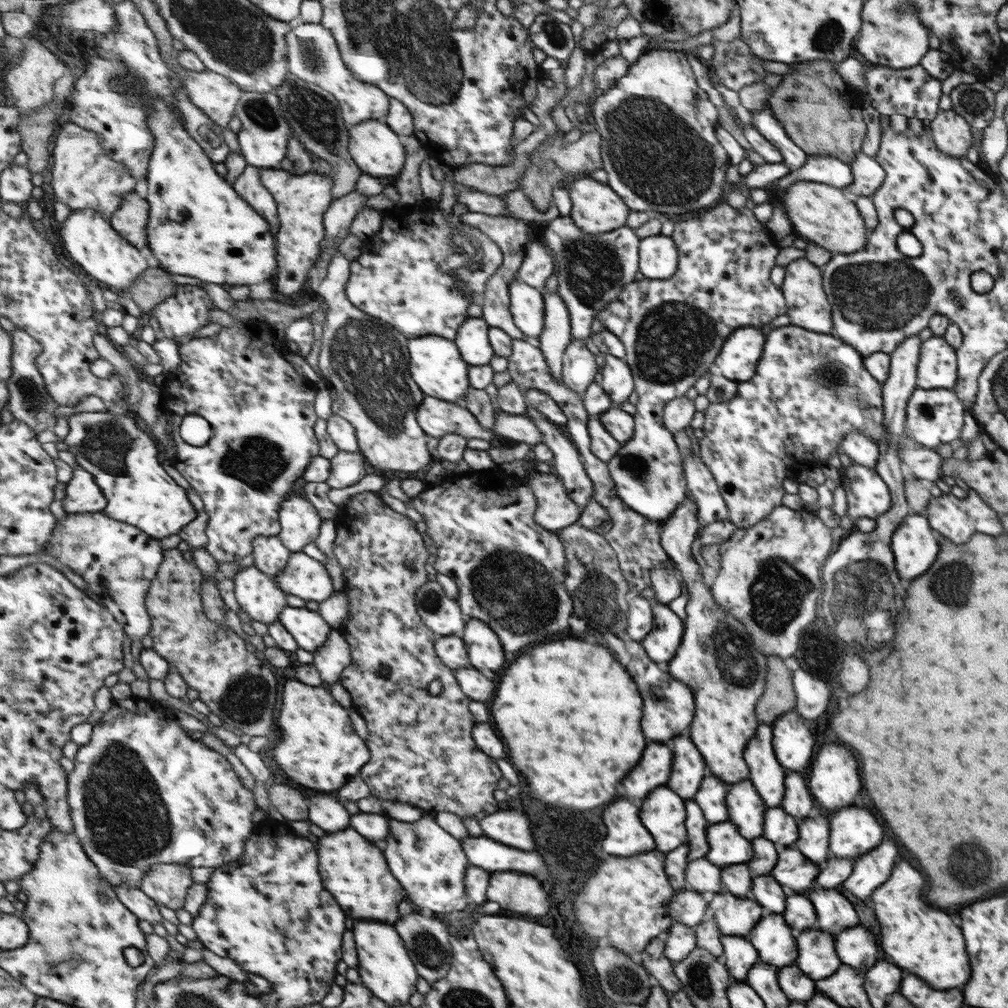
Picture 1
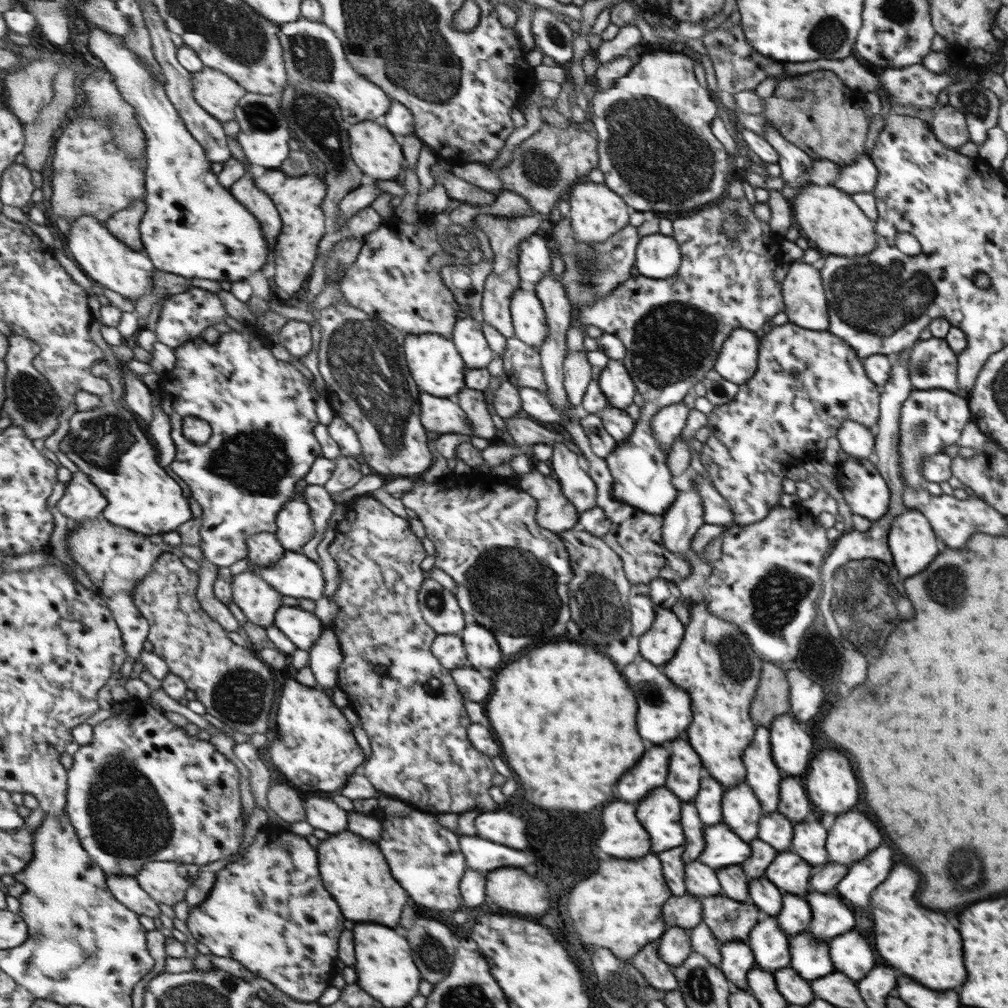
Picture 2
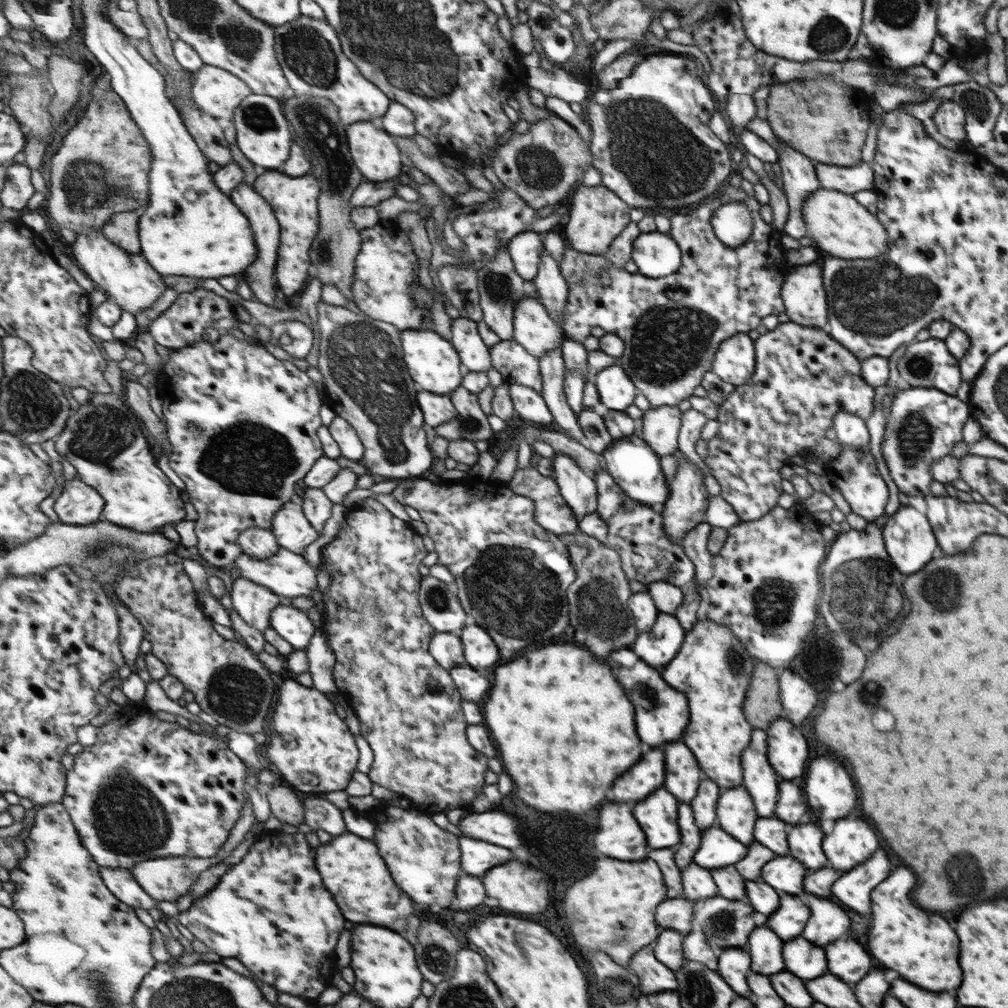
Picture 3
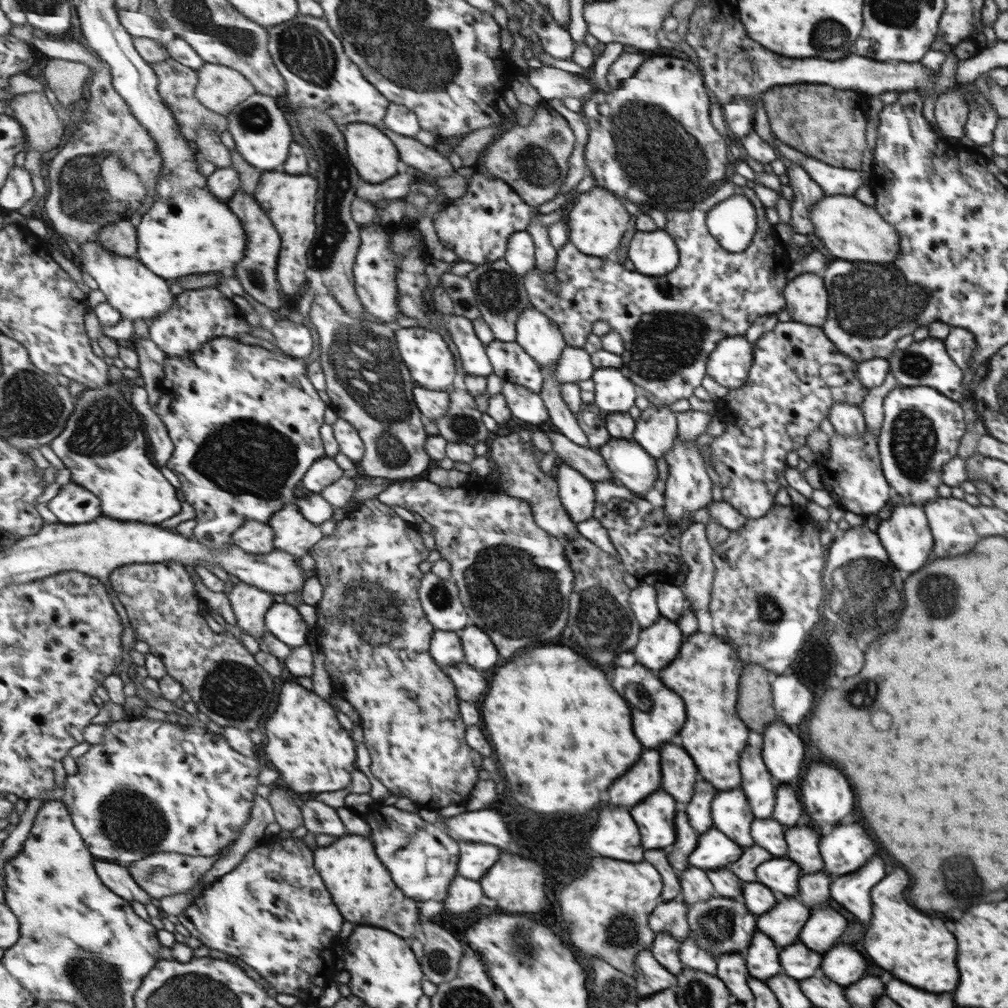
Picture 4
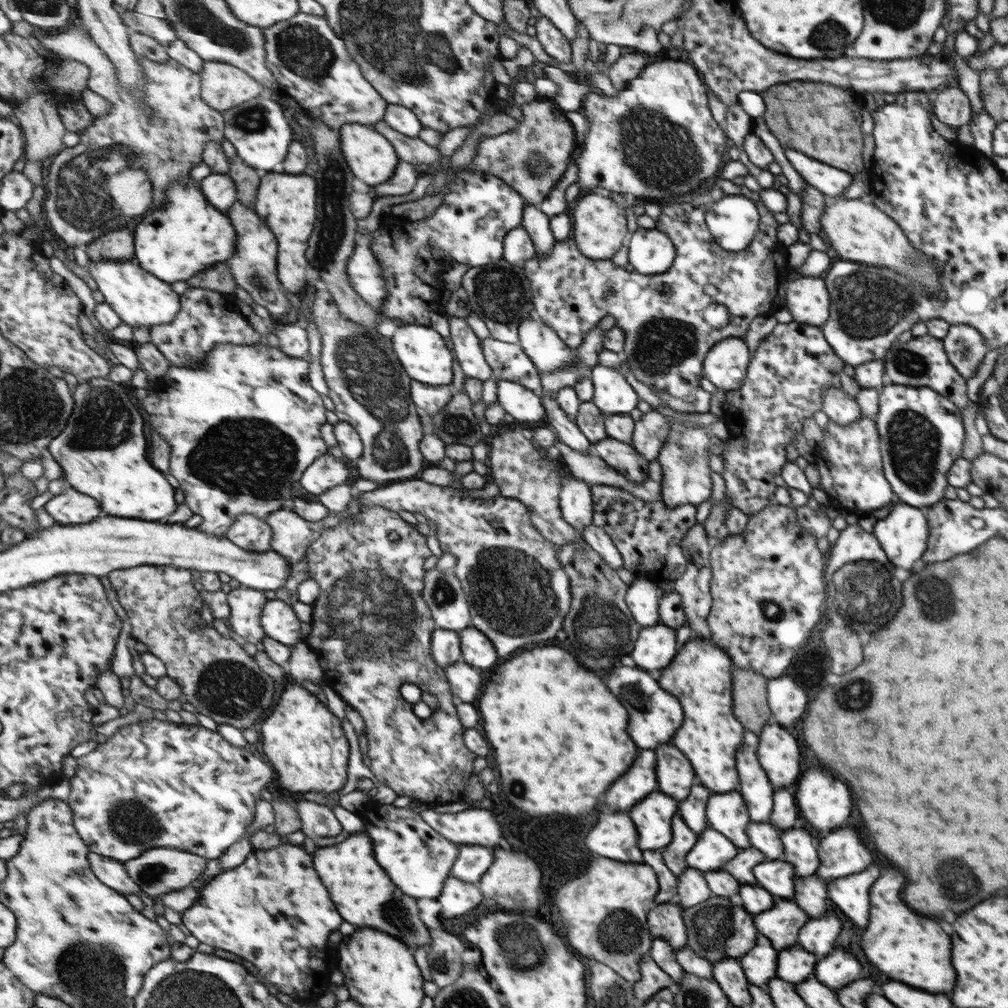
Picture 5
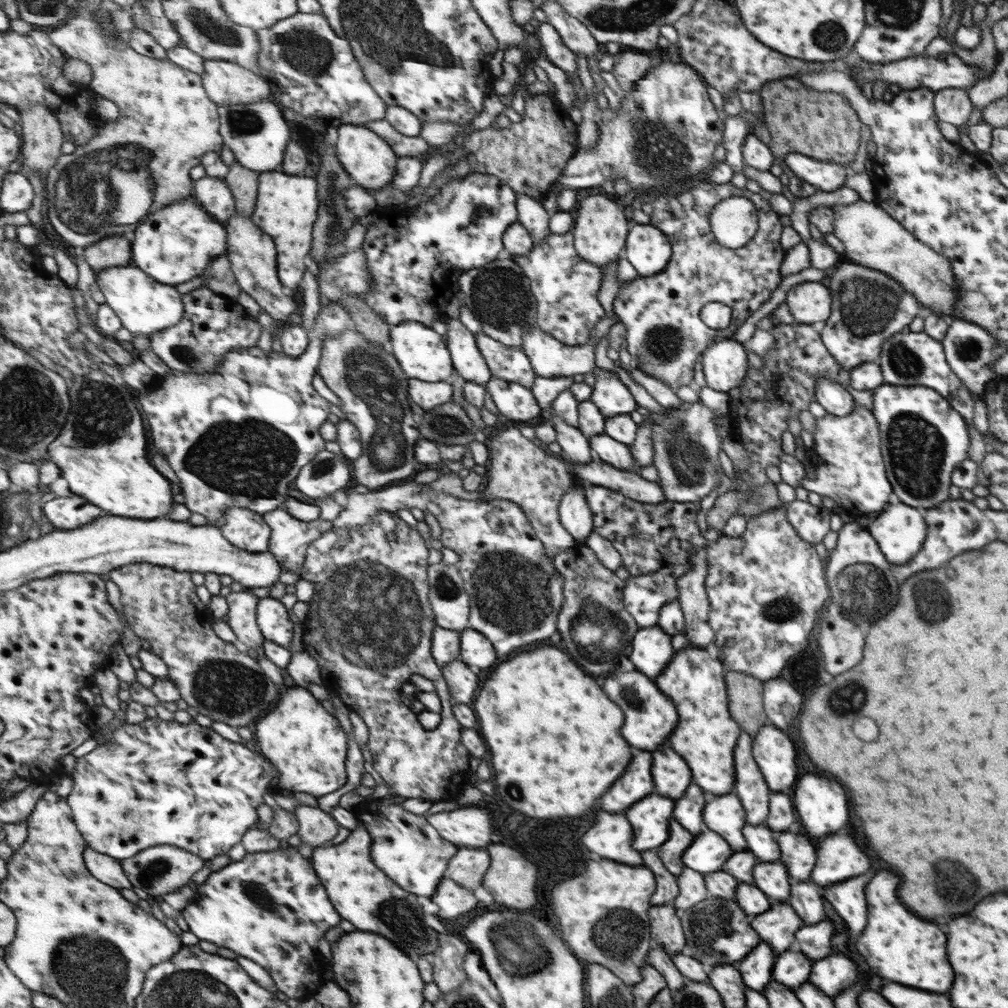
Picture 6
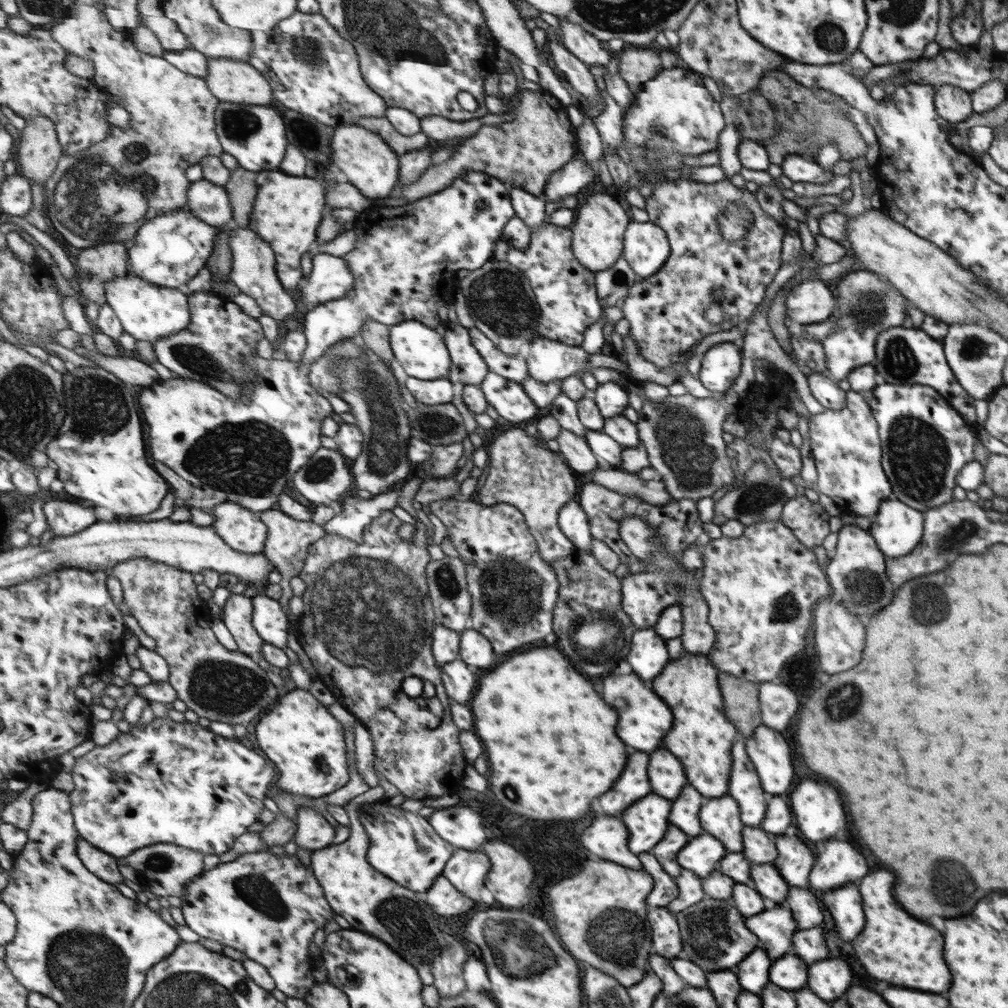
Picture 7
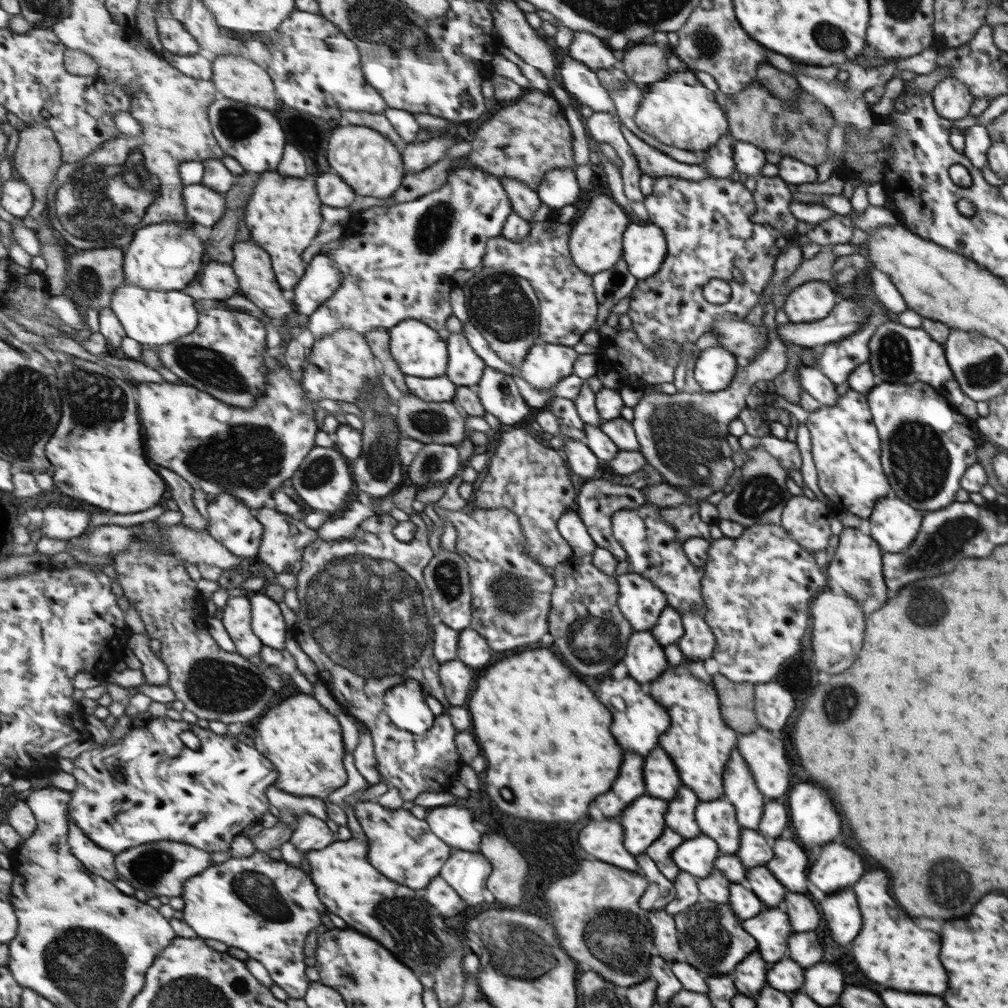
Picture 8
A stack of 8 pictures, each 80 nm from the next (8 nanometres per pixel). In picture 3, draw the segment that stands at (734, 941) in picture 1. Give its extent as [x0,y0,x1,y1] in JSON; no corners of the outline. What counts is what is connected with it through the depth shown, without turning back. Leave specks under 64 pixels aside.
[717,947,754,1005]

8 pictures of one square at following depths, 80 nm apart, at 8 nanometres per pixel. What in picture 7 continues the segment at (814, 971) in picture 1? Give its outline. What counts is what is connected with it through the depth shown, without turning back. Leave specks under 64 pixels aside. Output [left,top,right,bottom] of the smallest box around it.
[771,954,807,993]

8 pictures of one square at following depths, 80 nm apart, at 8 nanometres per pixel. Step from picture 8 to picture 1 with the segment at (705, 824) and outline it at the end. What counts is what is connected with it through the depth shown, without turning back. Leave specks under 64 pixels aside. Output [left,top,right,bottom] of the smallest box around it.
[726,778,765,841]

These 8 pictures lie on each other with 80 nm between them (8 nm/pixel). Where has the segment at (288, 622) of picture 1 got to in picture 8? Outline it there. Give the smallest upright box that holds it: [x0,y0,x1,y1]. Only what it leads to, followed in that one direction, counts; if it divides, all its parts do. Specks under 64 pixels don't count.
[250,593,287,650]

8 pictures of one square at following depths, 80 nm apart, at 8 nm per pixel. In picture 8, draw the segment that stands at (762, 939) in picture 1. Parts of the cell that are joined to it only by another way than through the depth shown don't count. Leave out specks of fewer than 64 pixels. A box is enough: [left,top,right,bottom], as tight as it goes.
[731,950,765,1000]

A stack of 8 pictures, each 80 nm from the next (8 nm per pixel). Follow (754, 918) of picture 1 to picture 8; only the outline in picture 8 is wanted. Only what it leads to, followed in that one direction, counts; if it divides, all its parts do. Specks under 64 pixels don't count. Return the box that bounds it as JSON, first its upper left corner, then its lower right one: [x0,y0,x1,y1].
[673,899,756,974]

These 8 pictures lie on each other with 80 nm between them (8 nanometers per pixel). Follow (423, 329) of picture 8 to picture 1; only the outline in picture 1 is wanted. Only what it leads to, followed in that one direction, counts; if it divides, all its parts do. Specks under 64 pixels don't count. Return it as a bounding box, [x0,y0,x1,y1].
[409,336,472,403]

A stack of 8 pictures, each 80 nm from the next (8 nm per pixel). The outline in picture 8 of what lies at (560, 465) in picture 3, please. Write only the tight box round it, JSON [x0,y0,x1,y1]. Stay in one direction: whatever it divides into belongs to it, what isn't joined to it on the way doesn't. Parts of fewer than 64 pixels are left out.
[559,509,596,559]

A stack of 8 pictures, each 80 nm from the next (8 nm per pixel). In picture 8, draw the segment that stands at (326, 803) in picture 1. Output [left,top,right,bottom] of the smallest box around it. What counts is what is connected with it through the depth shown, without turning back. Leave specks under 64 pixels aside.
[290,813,336,851]

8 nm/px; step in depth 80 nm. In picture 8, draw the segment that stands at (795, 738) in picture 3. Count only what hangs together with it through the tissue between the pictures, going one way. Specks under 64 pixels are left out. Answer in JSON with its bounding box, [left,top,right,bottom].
[737,727,789,799]

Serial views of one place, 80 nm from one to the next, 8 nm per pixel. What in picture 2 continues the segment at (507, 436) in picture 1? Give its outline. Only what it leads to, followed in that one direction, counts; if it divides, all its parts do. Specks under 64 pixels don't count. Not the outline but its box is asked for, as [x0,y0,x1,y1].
[504,415,588,472]

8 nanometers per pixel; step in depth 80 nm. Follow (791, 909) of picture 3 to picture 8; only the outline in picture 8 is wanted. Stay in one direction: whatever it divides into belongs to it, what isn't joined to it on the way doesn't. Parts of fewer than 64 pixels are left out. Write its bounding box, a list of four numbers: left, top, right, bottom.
[741,909,791,962]

